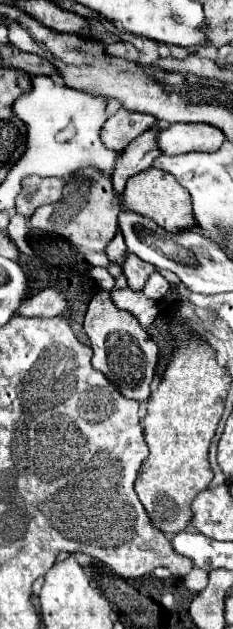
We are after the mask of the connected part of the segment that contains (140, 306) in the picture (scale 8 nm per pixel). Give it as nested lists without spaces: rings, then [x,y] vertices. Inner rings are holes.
[[[126,288],[126,290],[112,290],[110,294],[112,294],[112,300],[118,308],[128,310],[138,318],[142,328],[148,328],[160,312],[156,306],[156,300],[146,298],[144,292],[136,292],[136,290]]]

